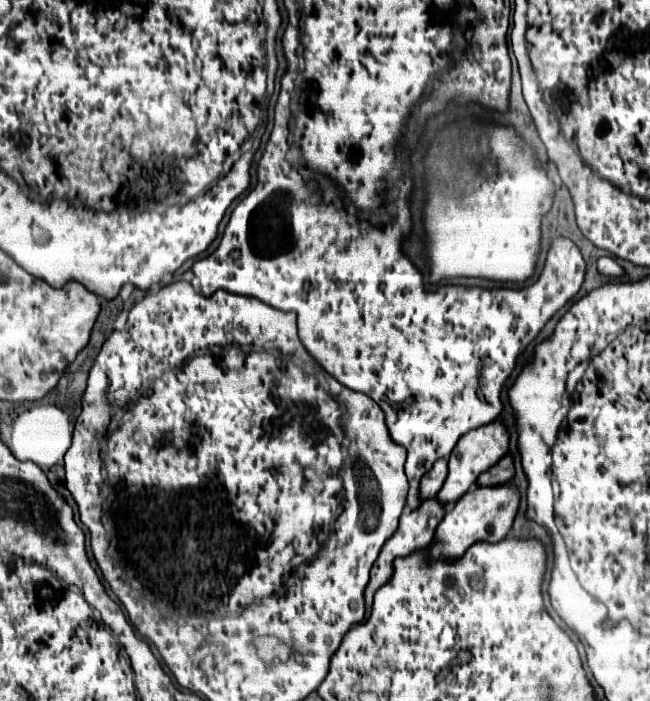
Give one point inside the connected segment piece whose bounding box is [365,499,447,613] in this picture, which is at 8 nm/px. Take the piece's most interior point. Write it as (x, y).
(416, 530)

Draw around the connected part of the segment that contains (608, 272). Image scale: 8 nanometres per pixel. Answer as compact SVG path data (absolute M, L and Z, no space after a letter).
M609 256L599 258L597 261L597 268L601 274L610 278L620 278L624 275L622 267Z

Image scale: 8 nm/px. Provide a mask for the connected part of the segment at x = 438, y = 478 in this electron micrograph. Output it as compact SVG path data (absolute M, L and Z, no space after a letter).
M439 459L439 461L435 461L433 469L427 475L423 475L423 479L421 479L423 499L435 497L441 491L445 479L447 479L447 459Z

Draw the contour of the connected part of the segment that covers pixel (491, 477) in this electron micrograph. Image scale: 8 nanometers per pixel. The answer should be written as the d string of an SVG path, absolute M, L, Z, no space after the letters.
M505 455L497 465L493 465L489 471L485 471L479 477L479 485L501 485L505 481L511 481L515 475L515 465L513 457Z

